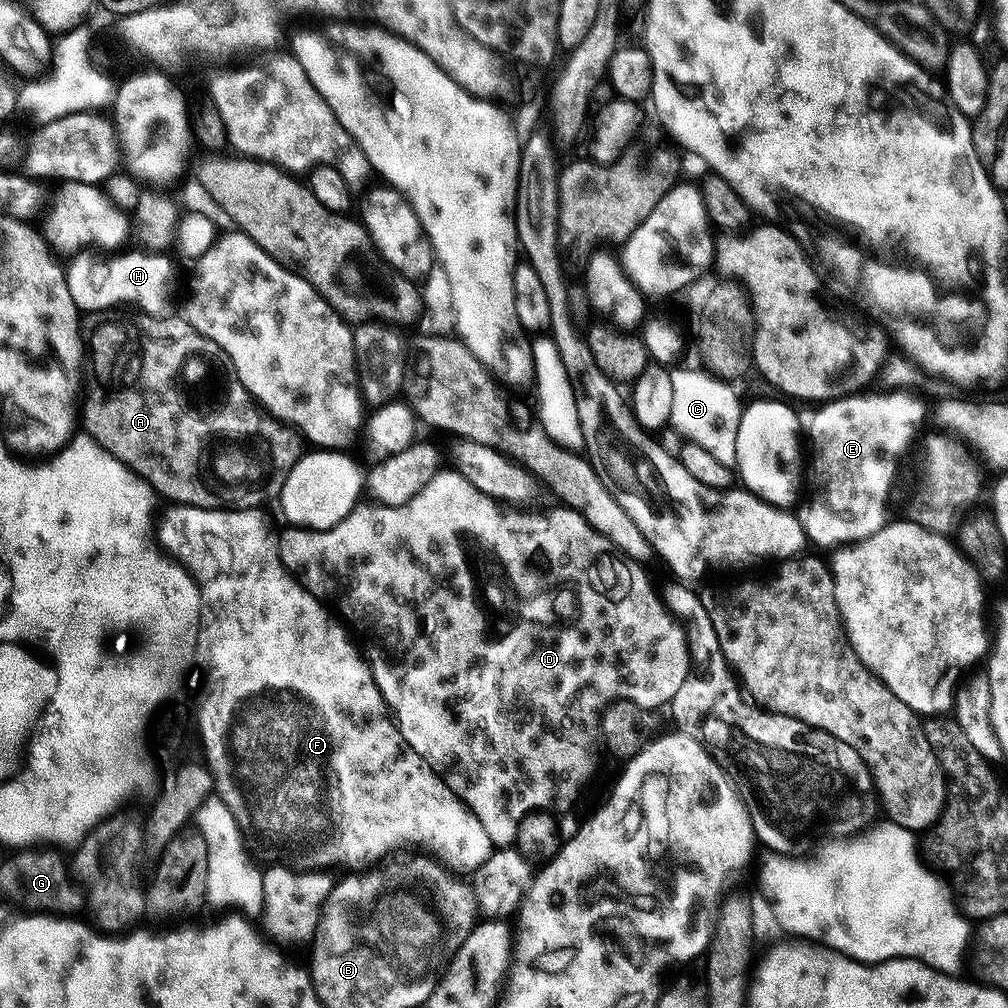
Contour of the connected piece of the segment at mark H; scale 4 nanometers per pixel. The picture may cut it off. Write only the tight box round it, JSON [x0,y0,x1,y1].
[64,250,172,316]

